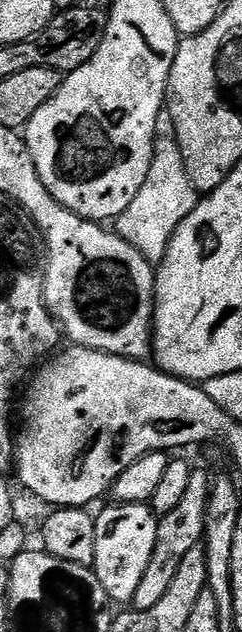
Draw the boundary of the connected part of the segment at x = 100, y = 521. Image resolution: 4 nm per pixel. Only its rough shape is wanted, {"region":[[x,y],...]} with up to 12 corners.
{"region":[[140,502],[97,511],[93,572],[111,603],[133,603],[156,548]]}

